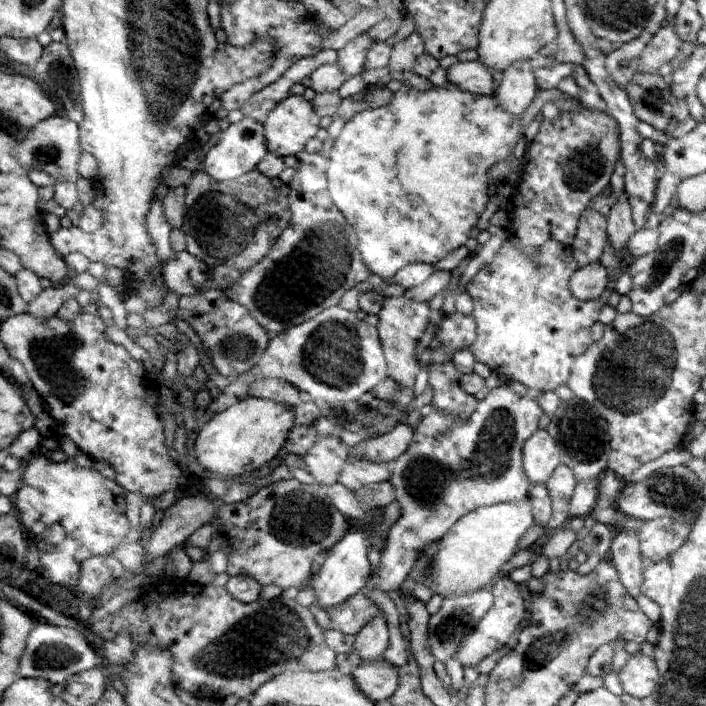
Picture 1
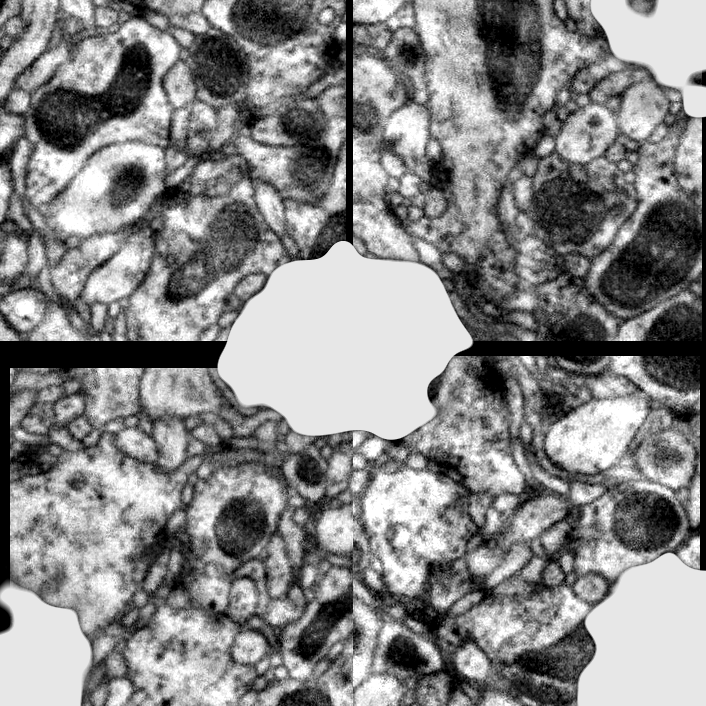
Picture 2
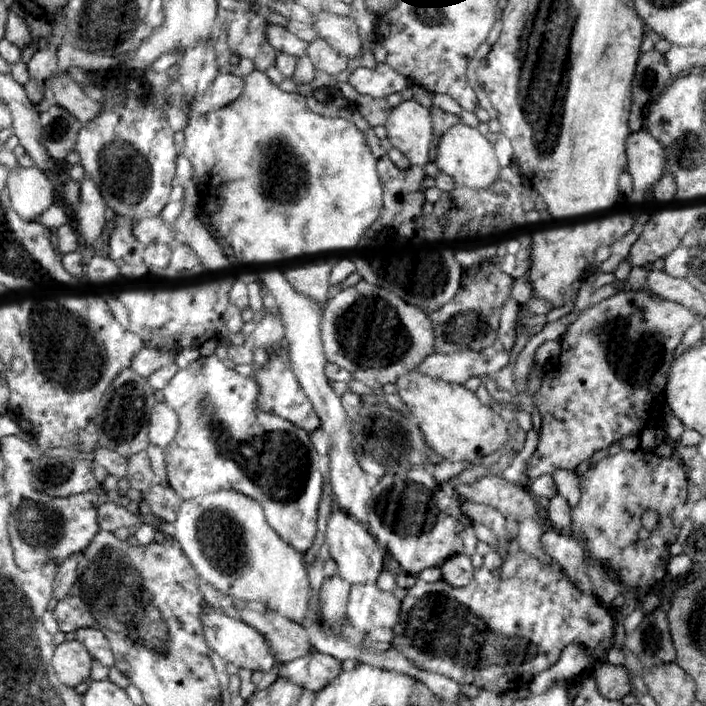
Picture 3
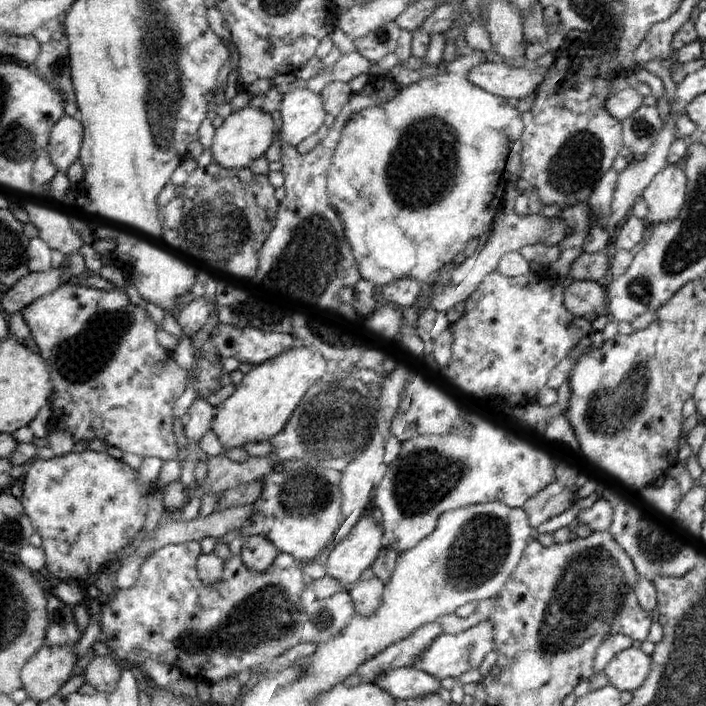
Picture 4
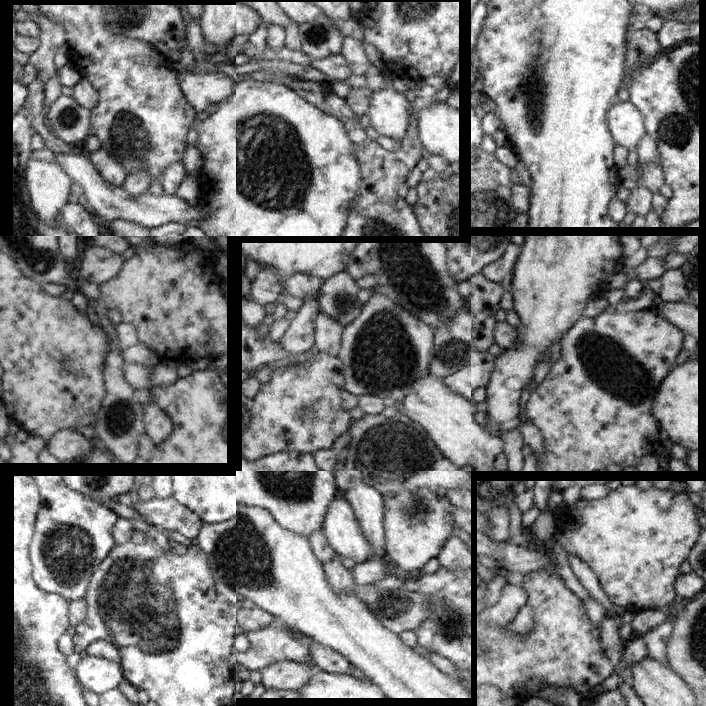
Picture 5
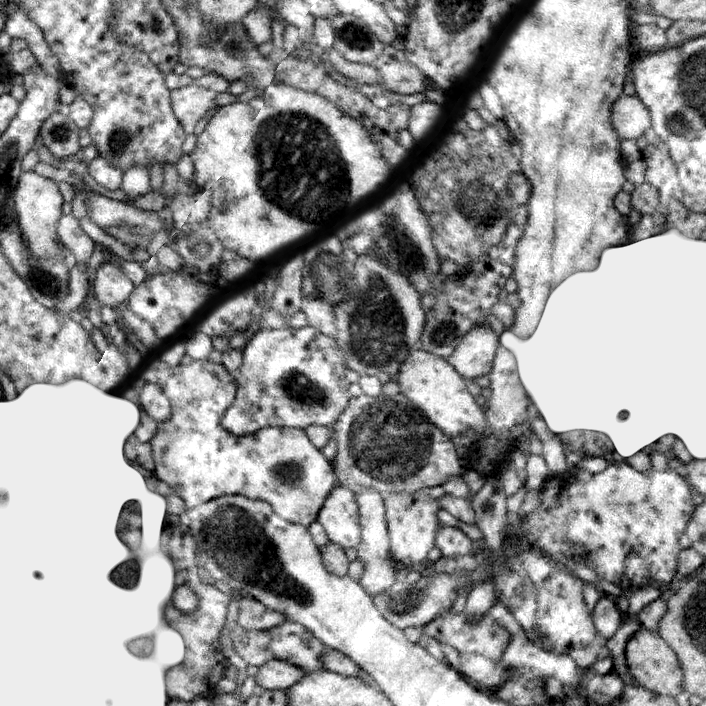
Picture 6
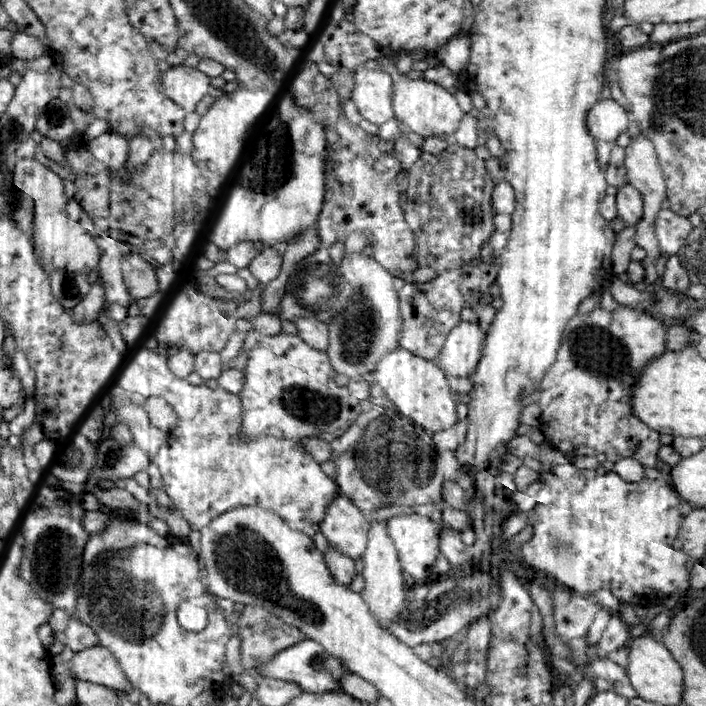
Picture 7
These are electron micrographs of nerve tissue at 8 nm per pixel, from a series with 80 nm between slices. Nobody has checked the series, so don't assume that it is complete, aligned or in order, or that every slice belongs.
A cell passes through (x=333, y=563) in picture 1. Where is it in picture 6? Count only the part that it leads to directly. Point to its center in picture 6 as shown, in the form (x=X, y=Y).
(x=341, y=518)

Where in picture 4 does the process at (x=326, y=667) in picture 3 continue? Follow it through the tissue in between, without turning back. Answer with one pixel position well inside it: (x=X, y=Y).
(x=407, y=683)

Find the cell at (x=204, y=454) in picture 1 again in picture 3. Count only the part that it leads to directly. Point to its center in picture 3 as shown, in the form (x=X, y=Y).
(x=454, y=423)

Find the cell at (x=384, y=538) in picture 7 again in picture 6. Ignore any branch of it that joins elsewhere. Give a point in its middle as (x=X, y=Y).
(x=379, y=577)

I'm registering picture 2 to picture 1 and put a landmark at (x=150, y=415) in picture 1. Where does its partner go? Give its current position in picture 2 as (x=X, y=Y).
(x=496, y=417)

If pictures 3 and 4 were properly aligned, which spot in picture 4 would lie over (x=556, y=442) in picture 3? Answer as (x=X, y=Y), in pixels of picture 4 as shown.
(x=159, y=433)

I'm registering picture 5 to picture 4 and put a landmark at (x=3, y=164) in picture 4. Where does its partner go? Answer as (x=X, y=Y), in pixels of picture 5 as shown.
(x=690, y=148)

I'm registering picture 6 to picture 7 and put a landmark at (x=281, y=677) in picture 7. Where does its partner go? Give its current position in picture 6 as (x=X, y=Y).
(x=276, y=661)

